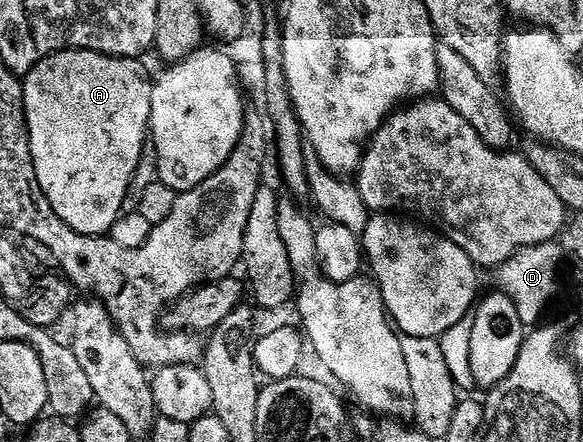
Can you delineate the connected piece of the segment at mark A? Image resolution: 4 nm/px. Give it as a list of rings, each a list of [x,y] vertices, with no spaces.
[[[61,50],[58,54],[44,58],[30,74],[24,75],[25,127],[29,130],[31,156],[33,157],[35,176],[39,180],[39,188],[43,188],[49,206],[55,208],[59,220],[63,220],[80,234],[108,235],[126,209],[125,197],[128,196],[129,185],[132,184],[133,177],[137,174],[137,165],[141,162],[141,153],[147,150],[147,135],[149,134],[153,82],[151,78],[145,75],[143,63],[144,61],[135,58],[112,58],[109,54],[96,54],[90,50]]]

